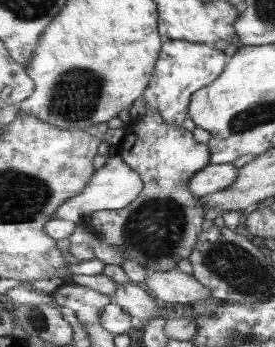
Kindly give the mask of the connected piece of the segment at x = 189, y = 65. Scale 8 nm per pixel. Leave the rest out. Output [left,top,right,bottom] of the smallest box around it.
[143,37,231,125]

